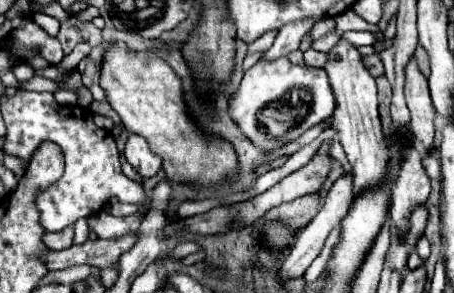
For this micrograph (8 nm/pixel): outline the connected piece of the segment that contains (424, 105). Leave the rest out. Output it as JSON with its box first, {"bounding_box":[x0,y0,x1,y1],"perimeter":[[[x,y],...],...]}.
{"bounding_box":[405,57,437,149],"perimeter":[[[411,57],[405,65],[405,101],[411,111],[411,129],[413,135],[423,141],[427,149],[437,147],[435,139],[435,109],[429,97],[429,81],[421,73],[417,59]]]}

